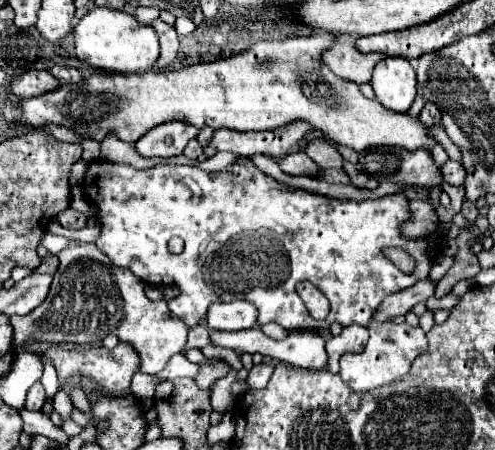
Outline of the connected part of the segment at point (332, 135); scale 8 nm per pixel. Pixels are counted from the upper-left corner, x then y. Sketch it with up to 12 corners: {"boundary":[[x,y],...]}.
{"boundary":[[335,35],[259,41],[179,71],[95,73],[19,101],[135,143],[179,119],[265,131],[305,119],[363,151],[435,143],[329,71]]}

